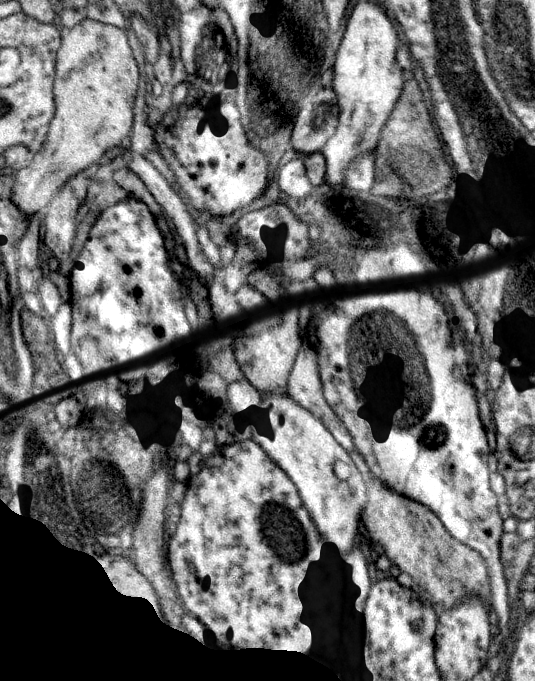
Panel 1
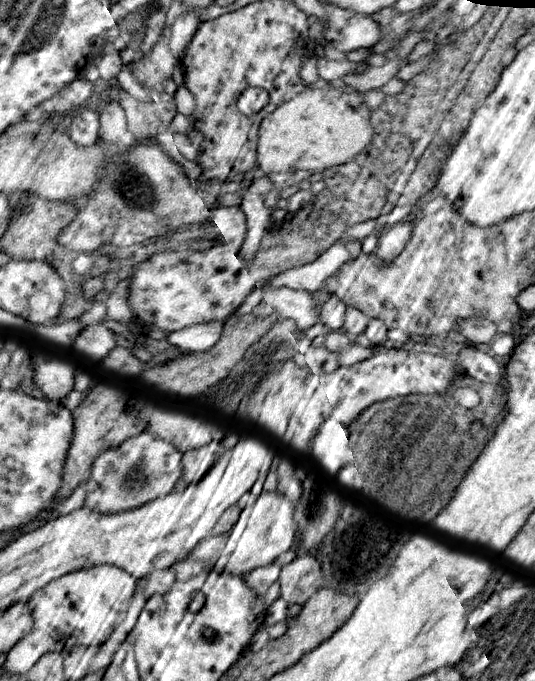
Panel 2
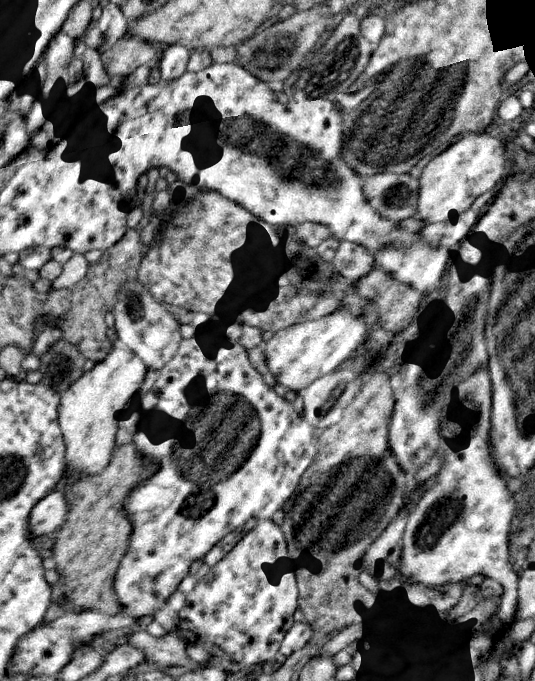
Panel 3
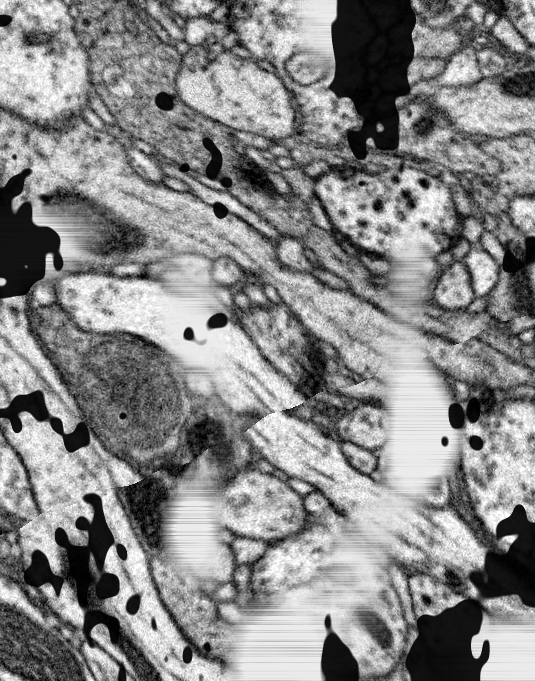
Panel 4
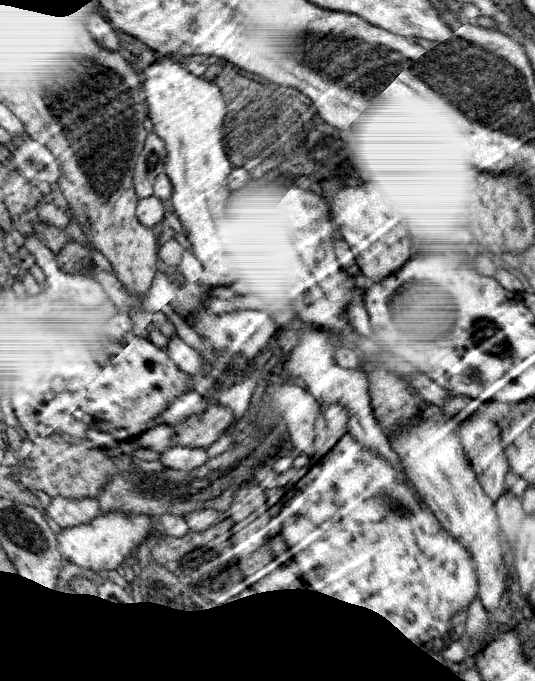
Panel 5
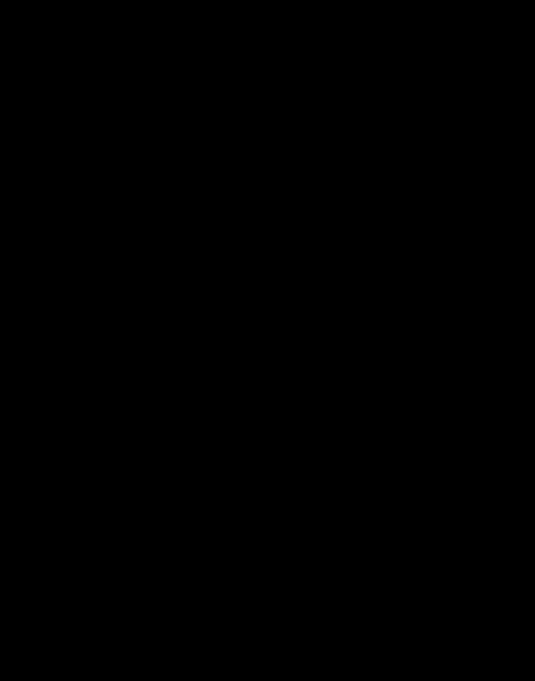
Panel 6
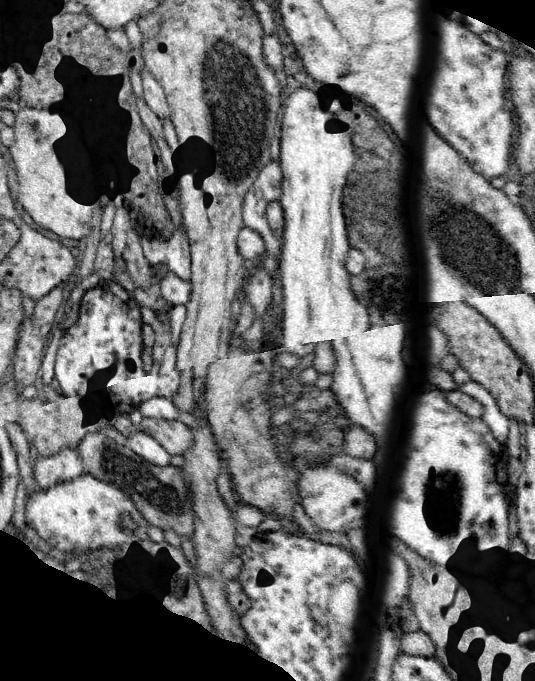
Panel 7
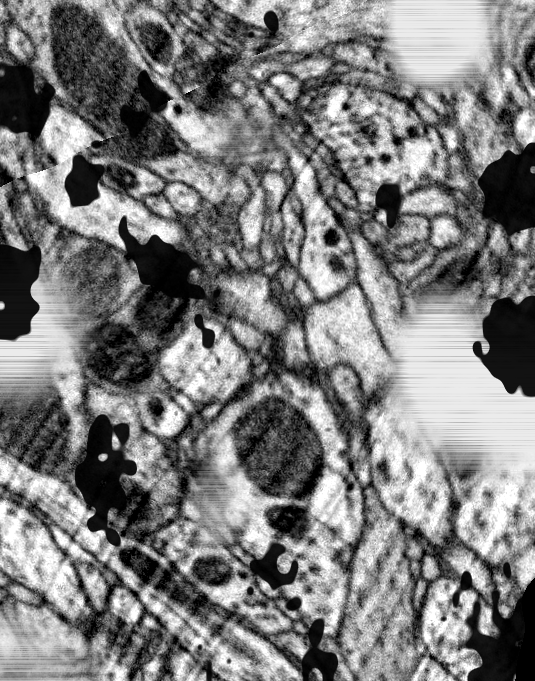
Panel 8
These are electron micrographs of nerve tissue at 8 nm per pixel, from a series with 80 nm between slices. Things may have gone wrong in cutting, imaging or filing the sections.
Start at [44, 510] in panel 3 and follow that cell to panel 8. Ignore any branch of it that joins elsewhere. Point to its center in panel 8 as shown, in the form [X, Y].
[464, 564]

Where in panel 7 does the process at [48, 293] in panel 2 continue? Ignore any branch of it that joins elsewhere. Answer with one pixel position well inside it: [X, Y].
[67, 463]

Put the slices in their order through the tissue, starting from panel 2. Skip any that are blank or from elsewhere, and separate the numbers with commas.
2, 4, 7, 5, 8, 1, 3

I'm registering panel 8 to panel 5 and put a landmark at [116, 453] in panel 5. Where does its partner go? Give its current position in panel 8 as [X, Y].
[457, 166]

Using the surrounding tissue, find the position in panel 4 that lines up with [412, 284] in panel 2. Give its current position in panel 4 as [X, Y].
[132, 217]

